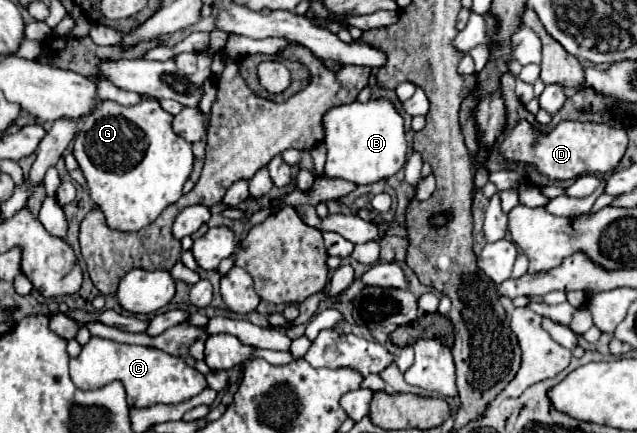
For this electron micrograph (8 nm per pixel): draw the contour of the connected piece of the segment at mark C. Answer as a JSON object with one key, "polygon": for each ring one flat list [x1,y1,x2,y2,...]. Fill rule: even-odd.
{"polygon":[[92,337,90,343,82,347,78,359,70,359,70,377,78,389,98,389,100,385,120,381,126,389,128,405,136,409,182,403,196,397,202,389,206,389,204,375,184,365,180,357,168,355,154,347,124,345,100,337]]}

